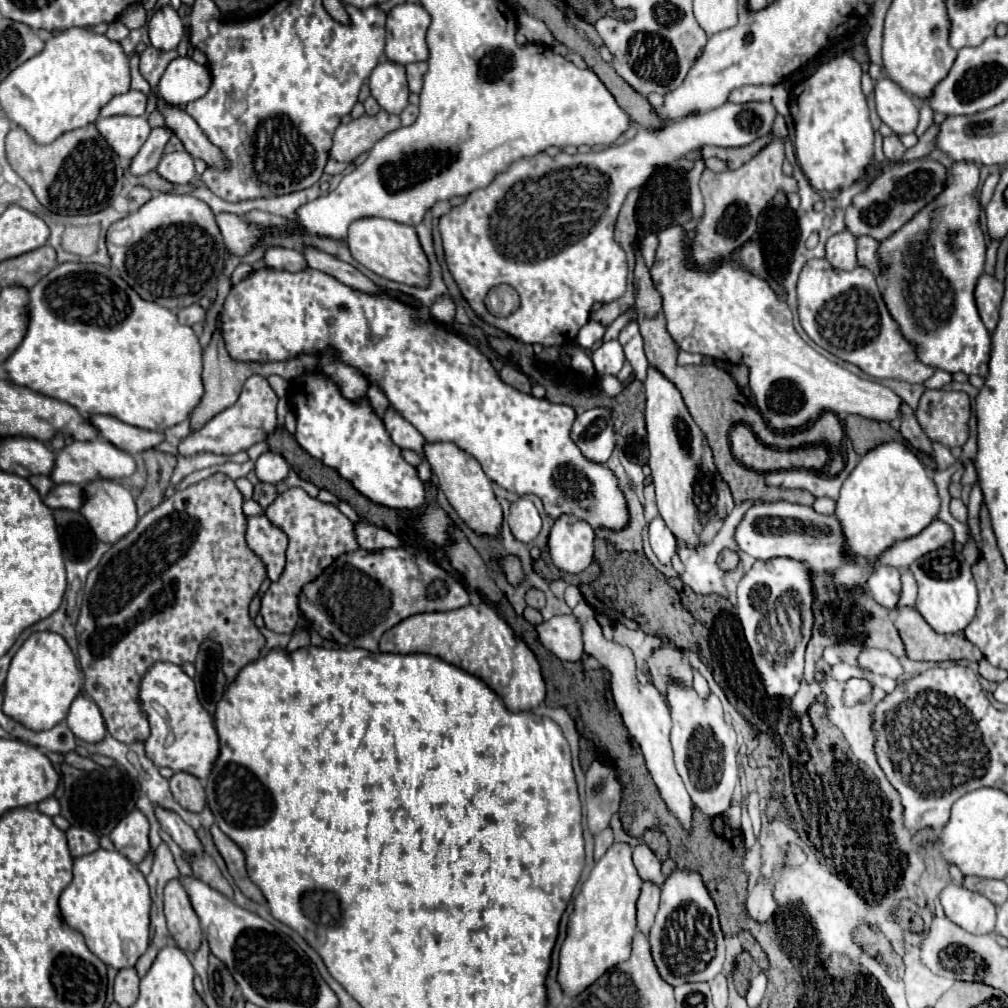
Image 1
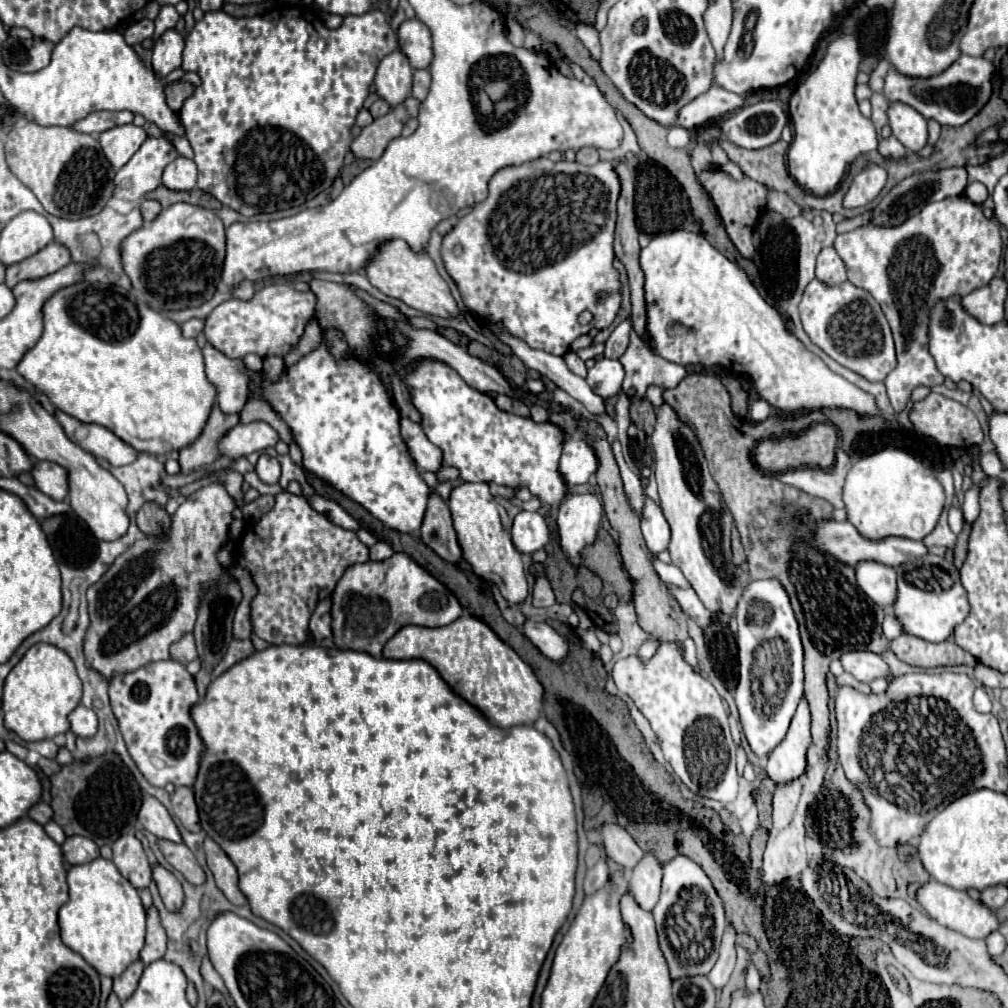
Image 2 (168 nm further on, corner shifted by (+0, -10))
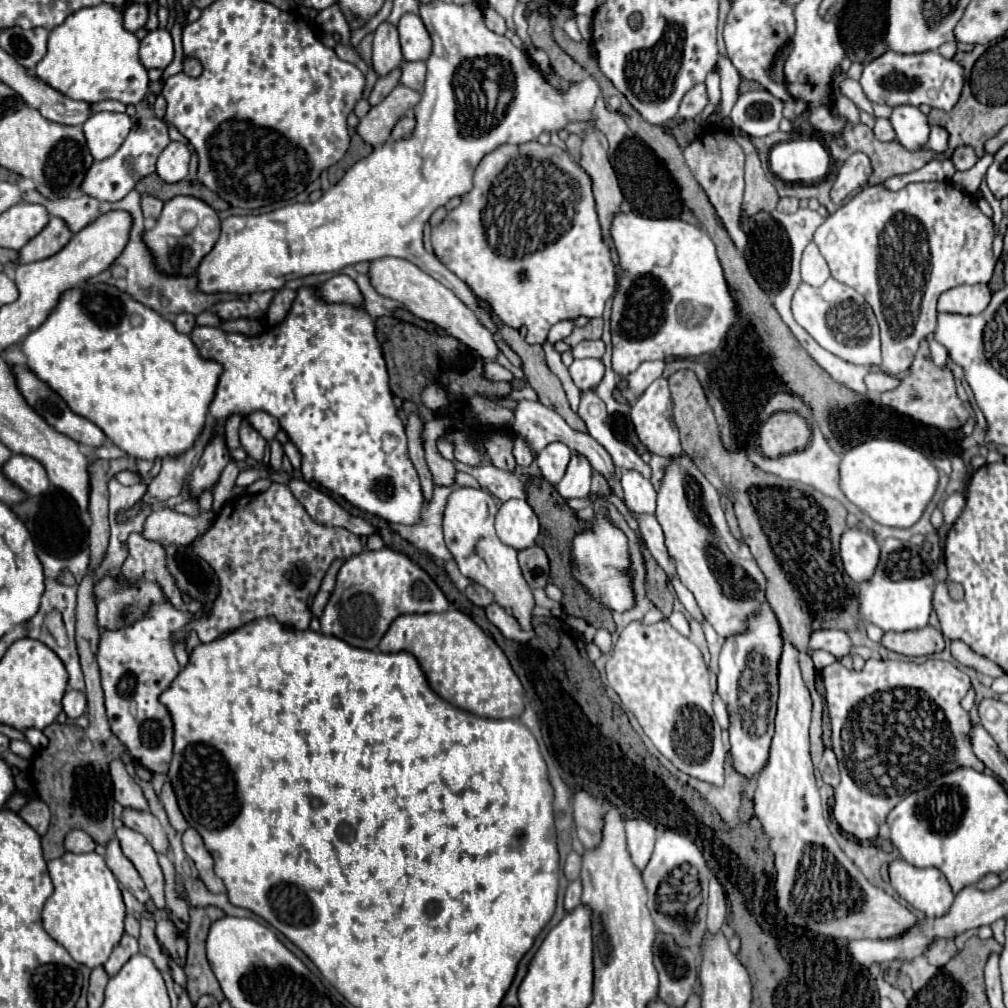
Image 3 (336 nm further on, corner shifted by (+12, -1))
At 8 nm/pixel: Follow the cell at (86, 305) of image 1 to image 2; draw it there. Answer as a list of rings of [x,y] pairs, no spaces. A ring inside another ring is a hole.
[[[79,280],[67,288],[61,288],[57,290],[43,306],[43,334],[39,338],[39,342],[23,356],[23,360],[17,364],[17,374],[23,376],[31,386],[35,386],[37,392],[45,394],[51,404],[81,420],[81,422],[93,422],[93,424],[101,424],[105,428],[109,428],[113,434],[117,434],[121,440],[125,440],[129,446],[133,446],[135,450],[139,452],[149,452],[149,454],[169,454],[173,450],[181,450],[185,448],[187,444],[191,444],[203,430],[205,422],[207,422],[207,416],[211,412],[211,406],[215,402],[215,386],[207,380],[205,376],[205,364],[203,364],[203,354],[201,354],[201,348],[197,346],[195,340],[189,340],[181,334],[181,328],[179,324],[175,324],[173,320],[169,318],[163,318],[159,312],[151,310],[145,302],[133,298],[125,288],[121,286],[109,286],[109,284],[101,284],[101,282],[85,282],[85,280]]]

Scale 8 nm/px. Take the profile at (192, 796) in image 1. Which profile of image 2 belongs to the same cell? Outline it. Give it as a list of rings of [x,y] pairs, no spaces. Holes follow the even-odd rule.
[[[177,788],[171,794],[171,804],[173,812],[177,818],[183,822],[183,826],[191,832],[199,832],[199,814],[197,814],[197,804],[195,804],[195,794],[191,788]]]

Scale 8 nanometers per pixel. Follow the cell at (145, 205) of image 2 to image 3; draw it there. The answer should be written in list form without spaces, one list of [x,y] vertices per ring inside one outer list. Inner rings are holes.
[[[145,195],[141,199],[141,207],[143,207],[143,215],[145,219],[157,219],[161,209],[163,209],[163,201],[159,201],[157,197],[151,197],[151,195]]]

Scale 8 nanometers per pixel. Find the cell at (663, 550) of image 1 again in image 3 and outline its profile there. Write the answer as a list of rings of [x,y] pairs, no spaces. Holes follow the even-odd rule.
[[[625,471],[621,477],[625,491],[625,503],[635,513],[655,513],[655,497],[651,481],[647,481],[639,471]]]

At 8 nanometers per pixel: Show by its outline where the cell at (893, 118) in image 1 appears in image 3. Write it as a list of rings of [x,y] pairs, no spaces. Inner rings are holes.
[[[911,105],[895,107],[893,115],[891,115],[891,123],[893,123],[897,139],[903,147],[907,147],[911,151],[925,147],[931,127],[929,127],[927,115],[923,115],[917,107],[911,107]]]

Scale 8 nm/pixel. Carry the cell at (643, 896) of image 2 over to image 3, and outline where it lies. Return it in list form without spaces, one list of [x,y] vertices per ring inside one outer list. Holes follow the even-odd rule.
[[[627,819],[625,829],[627,829],[627,847],[631,859],[639,869],[643,869],[653,853],[655,827],[645,819]]]

